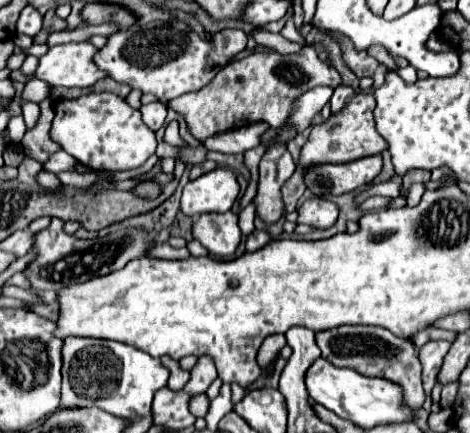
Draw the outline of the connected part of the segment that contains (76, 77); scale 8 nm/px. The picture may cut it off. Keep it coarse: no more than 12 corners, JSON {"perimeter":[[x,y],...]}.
{"perimeter":[[91,42],[57,44],[37,78],[61,88],[91,88],[107,78]]}

